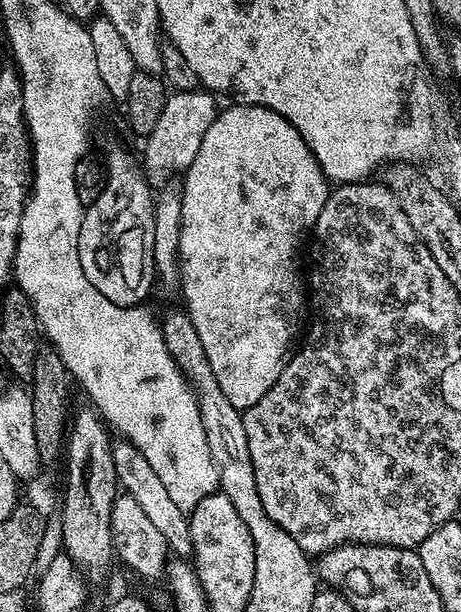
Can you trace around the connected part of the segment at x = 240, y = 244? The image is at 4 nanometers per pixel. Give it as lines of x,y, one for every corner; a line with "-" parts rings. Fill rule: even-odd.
232,104
232,109
225,108
216,115
214,123
209,127
201,139
200,150
192,165
185,170
183,181
181,180
182,197
180,243
179,243
179,281
183,287
183,301
185,310
193,327
197,331
197,339
201,341
201,347
205,353
205,359
209,361
209,367
213,367
213,375
217,375
217,383
221,383
221,391
233,407
240,411
253,407
258,403
277,383
281,371
287,366
289,354
292,352
291,344
295,341
295,332
299,329
299,320
303,317
303,305
308,304
309,293
305,288
305,269
299,266
299,248
303,245
303,236
308,236
309,231
314,230
317,223
317,215
321,215
321,207
325,207
325,199
329,192
327,176
321,171
317,159
311,148
301,139
297,127
289,123
277,111
260,105

